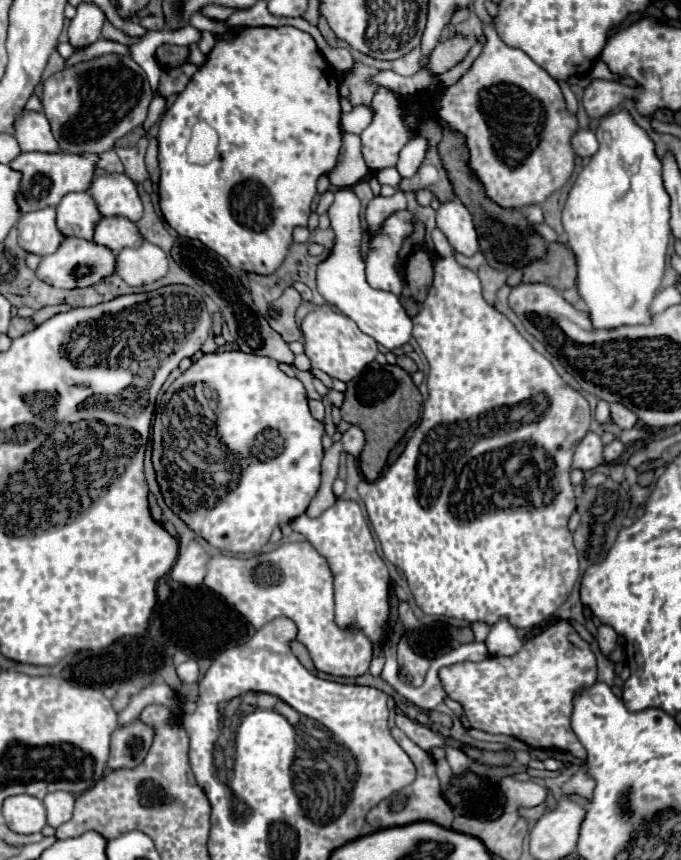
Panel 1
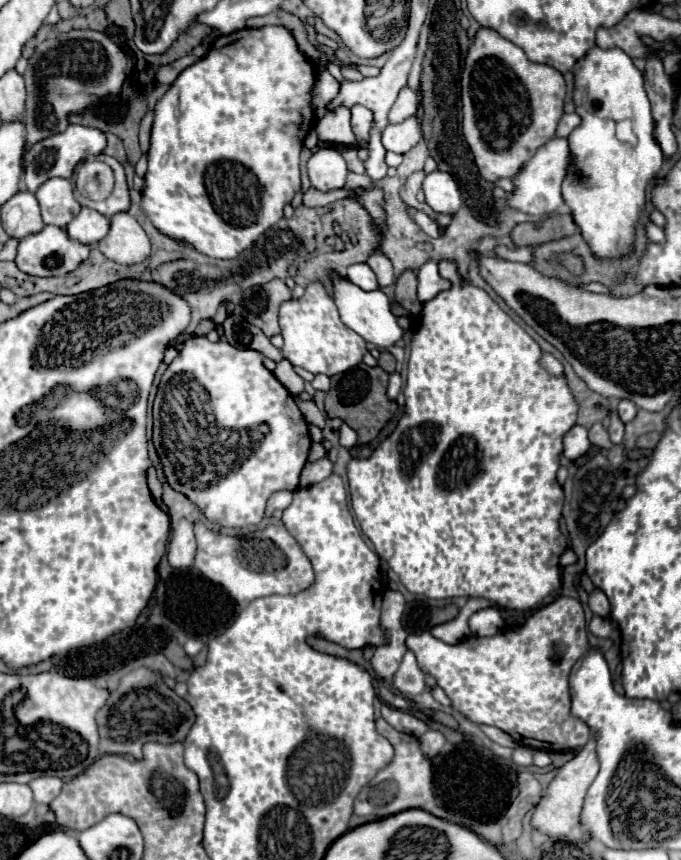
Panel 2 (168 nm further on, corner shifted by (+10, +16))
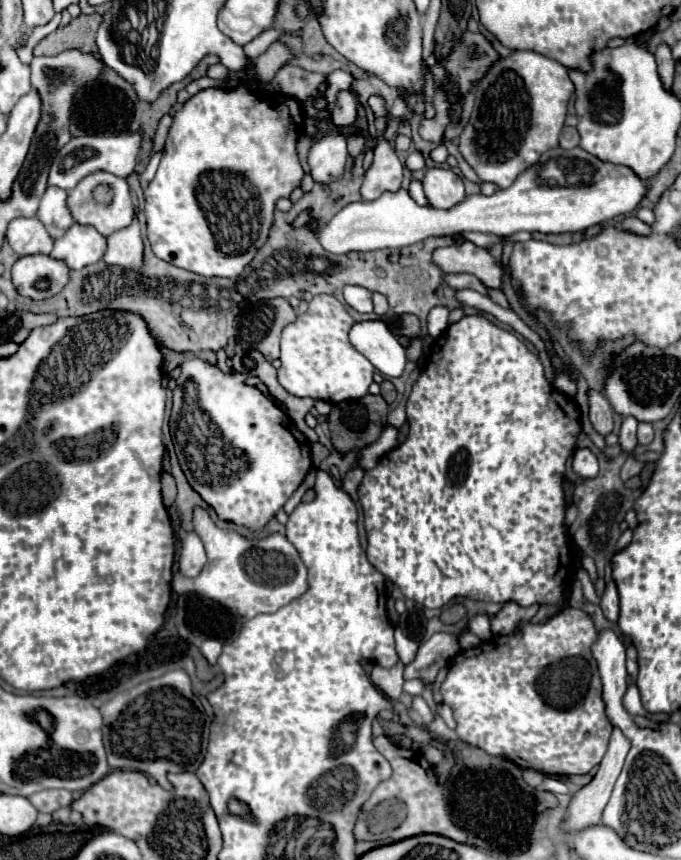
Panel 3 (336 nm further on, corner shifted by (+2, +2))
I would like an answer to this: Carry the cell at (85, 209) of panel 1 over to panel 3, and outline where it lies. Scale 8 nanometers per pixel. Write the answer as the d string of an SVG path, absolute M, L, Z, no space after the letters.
M50 186L40 202L38 208L38 220L46 226L48 234L56 240L66 234L66 230L74 224L74 218L66 206L68 194L62 188Z

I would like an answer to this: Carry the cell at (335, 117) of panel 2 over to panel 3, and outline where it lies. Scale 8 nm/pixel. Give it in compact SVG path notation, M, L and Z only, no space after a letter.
M340 92L332 114L332 122L336 122L336 126L340 128L348 128L356 124L356 114L358 114L358 106L354 96L350 92Z

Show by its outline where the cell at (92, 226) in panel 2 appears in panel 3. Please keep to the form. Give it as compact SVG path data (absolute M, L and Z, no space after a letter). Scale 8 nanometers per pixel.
M72 224L70 230L54 242L52 258L64 260L70 270L80 270L88 264L96 264L108 248L106 236L102 236L92 226Z

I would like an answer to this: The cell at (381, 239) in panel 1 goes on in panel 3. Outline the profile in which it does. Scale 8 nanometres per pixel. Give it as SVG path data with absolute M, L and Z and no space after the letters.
M344 286L344 298L358 312L372 312L374 310L372 292L362 286Z

